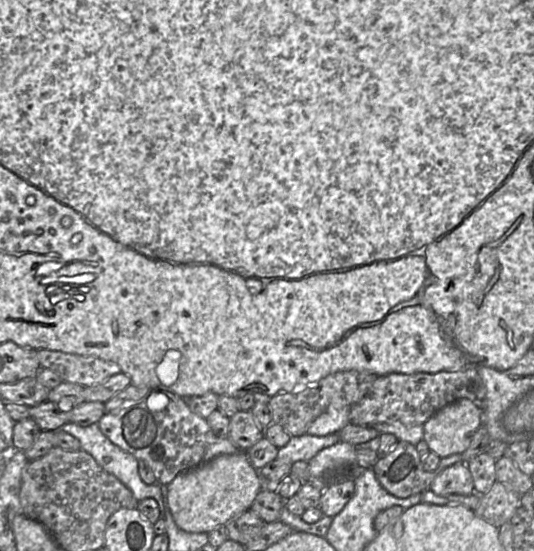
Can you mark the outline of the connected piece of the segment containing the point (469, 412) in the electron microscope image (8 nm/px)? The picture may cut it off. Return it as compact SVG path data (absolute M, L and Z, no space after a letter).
M462 398L444 406L423 424L423 440L440 458L462 454L481 425L482 409Z

